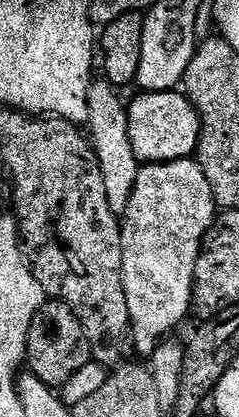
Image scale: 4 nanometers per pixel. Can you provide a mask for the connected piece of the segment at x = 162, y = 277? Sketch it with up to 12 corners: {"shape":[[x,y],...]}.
{"shape":[[193,158],[147,163],[121,220],[134,347],[191,314],[216,218]]}

